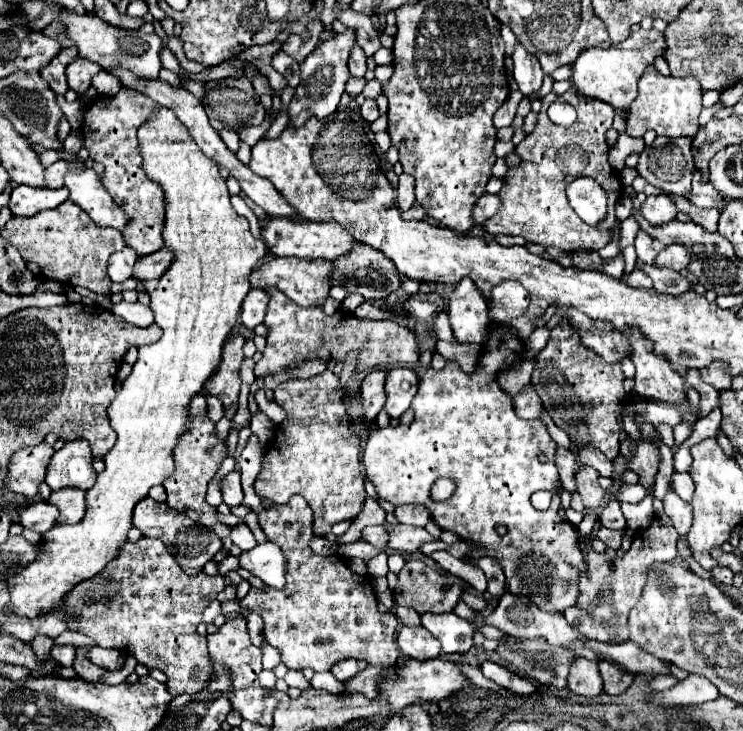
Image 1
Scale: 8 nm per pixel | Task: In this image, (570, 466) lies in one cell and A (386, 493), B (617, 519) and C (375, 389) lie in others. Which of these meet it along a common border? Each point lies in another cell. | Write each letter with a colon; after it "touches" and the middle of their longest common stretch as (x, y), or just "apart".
A: touches (556, 465)
B: apart
C: apart

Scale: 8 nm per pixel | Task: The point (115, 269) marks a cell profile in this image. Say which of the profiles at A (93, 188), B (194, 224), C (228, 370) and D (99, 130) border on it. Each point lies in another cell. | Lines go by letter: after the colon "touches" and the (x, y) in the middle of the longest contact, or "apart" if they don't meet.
A: apart
B: apart
C: apart
D: touches (132, 249)

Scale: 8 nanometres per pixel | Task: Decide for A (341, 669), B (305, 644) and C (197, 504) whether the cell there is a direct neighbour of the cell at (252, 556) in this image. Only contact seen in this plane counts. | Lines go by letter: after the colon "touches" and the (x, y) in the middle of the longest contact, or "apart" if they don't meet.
A: apart
B: touches (285, 566)
C: apart

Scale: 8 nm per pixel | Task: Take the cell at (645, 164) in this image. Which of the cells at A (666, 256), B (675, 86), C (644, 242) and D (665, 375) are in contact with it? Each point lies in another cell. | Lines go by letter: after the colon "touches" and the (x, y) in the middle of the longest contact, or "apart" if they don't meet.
A: apart
B: touches (674, 137)
C: apart
D: apart

